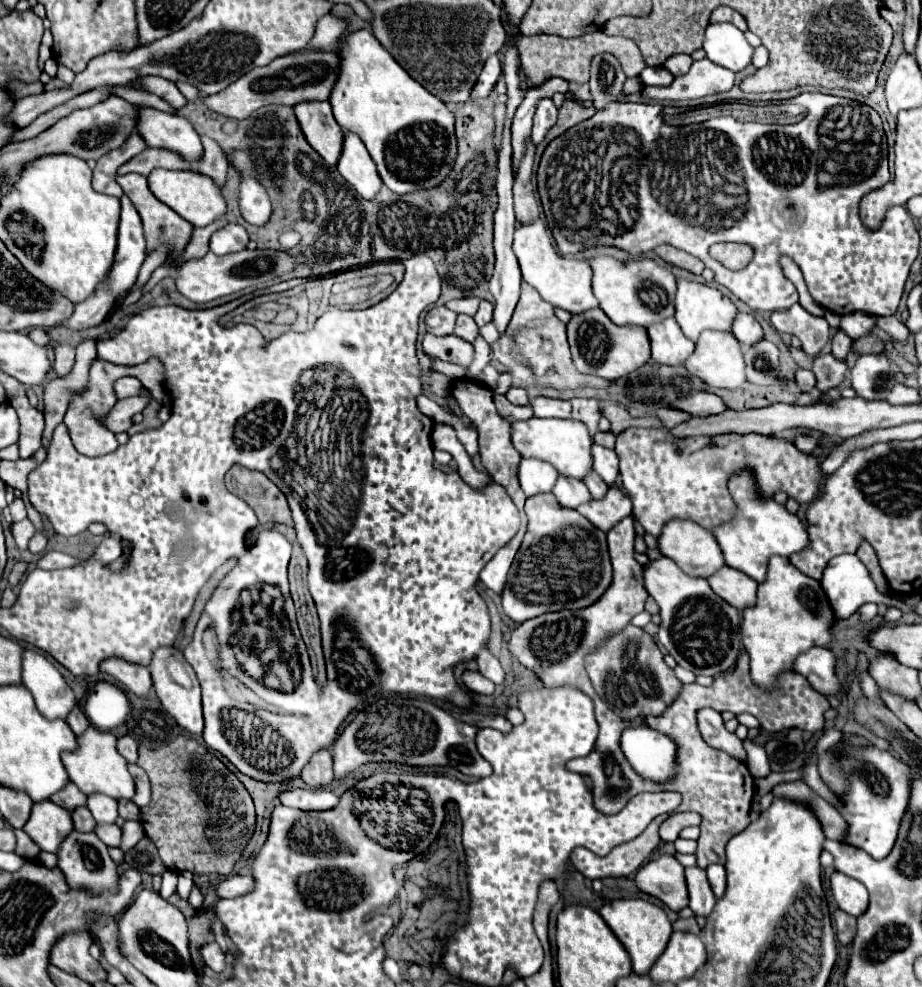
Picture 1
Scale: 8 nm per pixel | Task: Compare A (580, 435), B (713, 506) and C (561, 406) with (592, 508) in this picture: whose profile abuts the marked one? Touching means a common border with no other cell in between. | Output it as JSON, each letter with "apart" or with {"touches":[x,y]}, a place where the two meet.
{"A":"apart","B":{"touches":[630,500]},"C":"apart"}

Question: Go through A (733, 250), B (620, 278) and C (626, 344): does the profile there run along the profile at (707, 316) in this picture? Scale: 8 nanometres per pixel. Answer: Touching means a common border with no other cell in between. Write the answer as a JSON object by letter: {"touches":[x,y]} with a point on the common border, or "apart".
{"A":"apart","B":{"touches":[675,297]},"C":"apart"}

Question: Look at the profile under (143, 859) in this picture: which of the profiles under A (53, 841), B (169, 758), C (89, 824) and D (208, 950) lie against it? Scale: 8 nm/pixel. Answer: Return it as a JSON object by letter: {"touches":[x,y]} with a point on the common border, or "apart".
{"A":"apart","B":{"touches":[157,850]},"C":"apart","D":"apart"}

